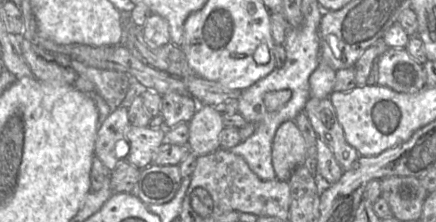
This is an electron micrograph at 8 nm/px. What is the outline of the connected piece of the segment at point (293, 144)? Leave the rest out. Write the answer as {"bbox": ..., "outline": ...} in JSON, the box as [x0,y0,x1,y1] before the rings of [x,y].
{"bbox":[272,120,306,179],"outline":[[[295,120],[285,121],[277,128],[272,143],[272,165],[276,179],[290,179],[297,166],[306,159],[306,147]]]}

